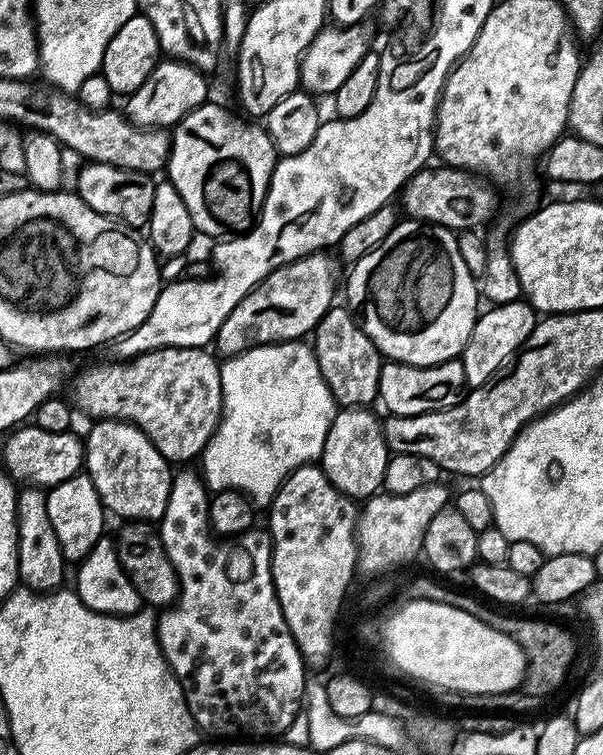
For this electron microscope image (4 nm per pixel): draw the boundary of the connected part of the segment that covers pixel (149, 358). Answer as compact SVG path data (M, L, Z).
M203 347L164 348L150 350L132 359L113 359L113 364L92 364L85 372L77 371L72 392L76 395L74 404L77 409L89 412L92 418L105 420L127 420L136 428L141 428L154 442L154 446L169 462L192 462L204 451L210 438L216 435L220 427L220 409L222 408L222 382L220 364L211 351L203 352Z

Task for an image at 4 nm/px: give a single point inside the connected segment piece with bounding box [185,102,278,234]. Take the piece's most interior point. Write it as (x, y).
(258, 150)

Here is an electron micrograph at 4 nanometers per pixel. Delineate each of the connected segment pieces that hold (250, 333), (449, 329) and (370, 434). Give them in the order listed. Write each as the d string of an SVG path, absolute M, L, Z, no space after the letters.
M324 250L312 252L274 270L260 284L255 284L242 298L242 302L238 302L238 306L234 306L234 310L227 312L221 319L224 321L221 322L220 329L215 329L215 351L221 357L227 358L237 356L248 348L256 348L259 344L284 344L287 340L303 341L307 332L308 335L315 333L318 322L334 307L335 300L332 299L336 296L336 268L328 255Z
M411 218L401 219L400 223L386 234L386 238L378 246L374 246L360 260L351 265L352 273L348 276L348 301L347 307L351 309L357 320L362 322L364 332L372 339L374 346L380 351L381 357L388 360L397 360L400 364L409 364L410 366L434 366L447 360L457 359L463 353L466 342L476 325L476 318L482 308L482 292L478 287L477 277L472 275L470 266L466 266L462 254L458 250L458 236L453 229L444 228L441 224L431 226L422 220Z
M371 407L340 408L332 419L326 434L326 446L318 461L332 485L342 494L353 498L369 498L384 487L390 453L381 417L376 417L372 411Z

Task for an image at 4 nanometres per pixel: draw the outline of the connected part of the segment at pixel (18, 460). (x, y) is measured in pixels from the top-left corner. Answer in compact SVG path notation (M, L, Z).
M20 426L7 433L4 444L3 471L21 485L32 485L45 490L55 484L66 482L66 478L81 475L85 467L85 441L75 436L75 431L51 432L35 426Z

